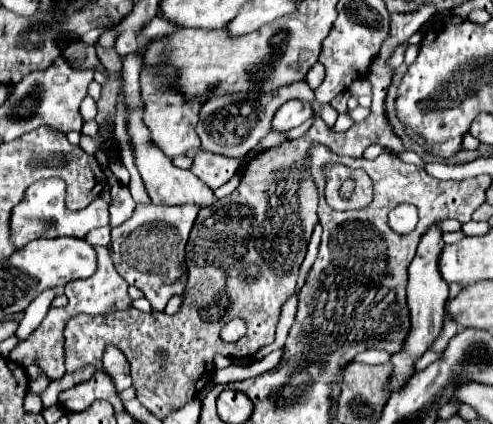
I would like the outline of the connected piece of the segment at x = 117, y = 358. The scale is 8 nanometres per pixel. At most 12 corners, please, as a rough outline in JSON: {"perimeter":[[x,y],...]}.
{"perimeter":[[114,344],[104,350],[104,368],[122,392],[132,386],[130,364]]}

